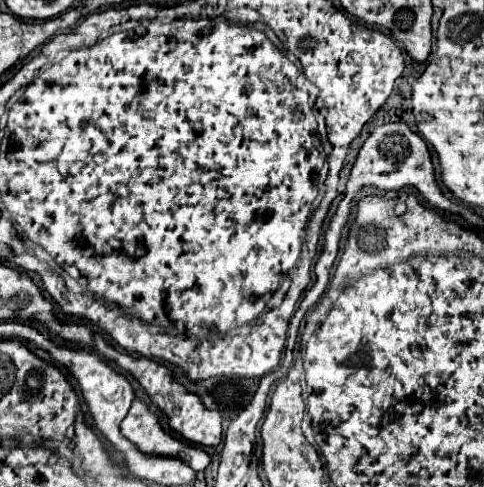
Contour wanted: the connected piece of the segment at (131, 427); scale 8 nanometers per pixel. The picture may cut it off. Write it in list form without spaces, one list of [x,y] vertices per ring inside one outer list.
[[[138,399],[132,403],[128,415],[124,417],[120,431],[128,441],[136,445],[138,451],[144,451],[146,455],[176,457],[194,471],[204,471],[210,465],[210,457],[206,451],[168,435],[160,427],[158,417],[150,413],[148,407]]]

